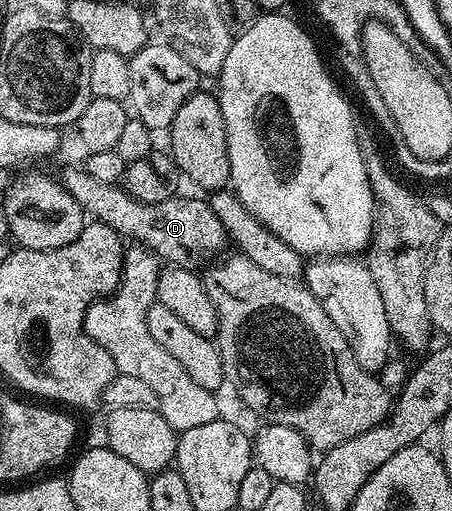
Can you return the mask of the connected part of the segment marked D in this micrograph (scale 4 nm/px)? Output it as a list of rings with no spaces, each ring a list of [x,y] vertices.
[[[86,167],[67,169],[63,174],[58,174],[57,180],[63,184],[65,191],[69,191],[69,195],[73,195],[73,199],[77,199],[88,218],[113,227],[113,231],[117,231],[124,239],[132,237],[132,242],[151,250],[164,262],[186,266],[188,263],[195,263],[191,261],[198,257],[215,259],[224,252],[222,249],[229,245],[225,227],[221,225],[221,220],[217,219],[206,200],[198,201],[195,197],[172,195],[161,203],[147,205],[129,195],[127,190],[118,184],[110,185],[93,179]]]

